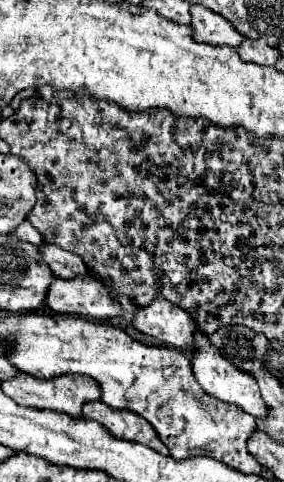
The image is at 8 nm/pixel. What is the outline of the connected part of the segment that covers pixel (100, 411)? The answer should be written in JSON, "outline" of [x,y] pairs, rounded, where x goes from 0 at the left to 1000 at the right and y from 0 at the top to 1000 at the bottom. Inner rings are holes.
{"outline":[[[310,834],[296,838],[289,859],[310,871],[352,876],[408,909],[493,917],[577,946],[592,942],[592,929],[563,917],[563,909],[549,909],[549,892],[535,892],[535,884],[507,876],[507,867],[465,859],[458,851],[401,851],[366,834]]]}

